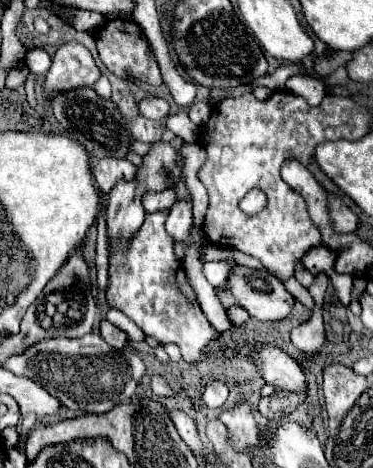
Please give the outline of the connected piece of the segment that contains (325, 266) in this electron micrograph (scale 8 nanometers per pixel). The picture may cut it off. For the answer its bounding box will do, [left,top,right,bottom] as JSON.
[301,245,337,275]

